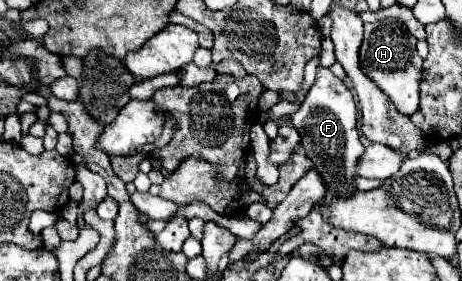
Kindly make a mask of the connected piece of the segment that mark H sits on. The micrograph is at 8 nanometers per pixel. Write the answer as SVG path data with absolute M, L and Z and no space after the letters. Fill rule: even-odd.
M380 20L372 24L364 24L364 40L360 48L360 64L366 76L390 96L396 108L410 116L418 110L418 92L422 80L422 58L416 54L416 38L408 32L408 28L398 20Z

